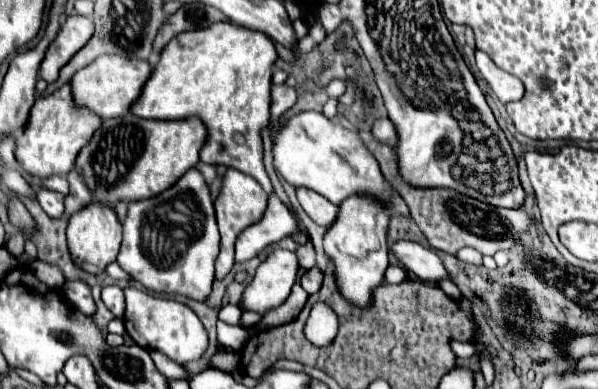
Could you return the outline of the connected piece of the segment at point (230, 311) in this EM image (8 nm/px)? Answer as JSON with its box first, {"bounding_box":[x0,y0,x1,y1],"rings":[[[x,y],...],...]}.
{"bounding_box":[218,305,244,327],"rings":[[[226,305],[226,307],[222,307],[220,313],[218,313],[218,319],[220,319],[220,321],[224,321],[224,323],[228,323],[228,325],[240,325],[240,327],[244,327],[242,321],[240,321],[240,317],[242,317],[242,311],[240,311],[238,305]]]}

